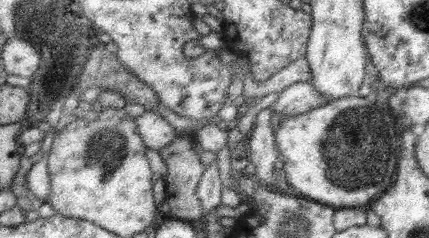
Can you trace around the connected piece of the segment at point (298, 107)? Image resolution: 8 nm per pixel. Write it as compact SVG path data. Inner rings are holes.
M310 80L296 82L285 88L270 108L274 112L276 122L279 123L284 117L293 118L324 104L328 104L328 100L316 91Z

